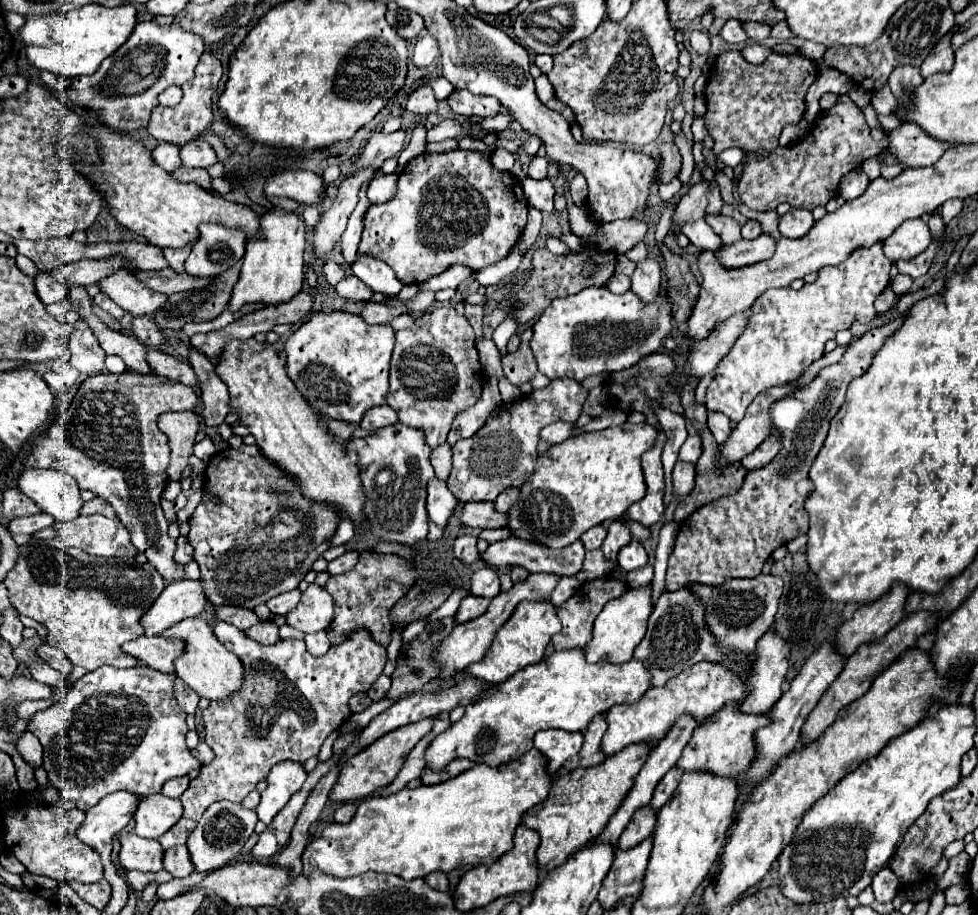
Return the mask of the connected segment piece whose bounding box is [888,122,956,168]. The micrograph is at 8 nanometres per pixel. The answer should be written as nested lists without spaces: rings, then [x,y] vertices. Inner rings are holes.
[[[904,122],[898,130],[890,132],[888,136],[890,136],[890,144],[888,144],[890,152],[896,154],[896,158],[908,164],[910,168],[936,164],[946,150],[956,146],[938,140],[928,132],[924,132],[918,124],[908,124],[908,122]]]

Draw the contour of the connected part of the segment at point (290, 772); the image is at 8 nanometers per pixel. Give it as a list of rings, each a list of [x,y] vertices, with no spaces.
[[[282,760],[280,764],[276,764],[276,768],[272,768],[266,778],[268,788],[262,792],[260,804],[256,808],[258,820],[270,824],[272,818],[286,806],[290,796],[302,788],[306,778],[308,772],[302,762]]]

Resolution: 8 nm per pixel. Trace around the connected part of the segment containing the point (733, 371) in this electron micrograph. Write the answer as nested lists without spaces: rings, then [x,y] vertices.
[[[884,240],[872,248],[854,250],[842,264],[824,266],[818,280],[800,290],[766,290],[750,308],[750,320],[730,352],[718,362],[706,392],[706,410],[722,412],[732,422],[746,416],[752,400],[766,388],[796,382],[802,372],[824,354],[824,344],[852,322],[870,322],[876,316],[874,300],[890,284],[892,260],[884,254]]]

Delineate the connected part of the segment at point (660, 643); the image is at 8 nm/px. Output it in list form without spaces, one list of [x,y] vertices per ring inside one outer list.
[[[680,588],[676,592],[664,592],[654,604],[648,618],[646,636],[636,646],[634,658],[644,662],[644,666],[650,670],[652,686],[662,686],[672,676],[678,676],[682,670],[692,668],[702,660],[720,662],[724,652],[720,652],[714,636],[708,632],[708,628],[704,628],[704,606],[692,594],[688,594],[688,590]]]

